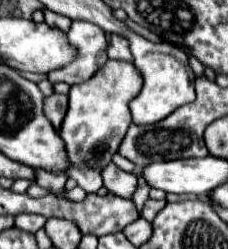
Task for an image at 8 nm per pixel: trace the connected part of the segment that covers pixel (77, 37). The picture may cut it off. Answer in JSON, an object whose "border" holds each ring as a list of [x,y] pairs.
{"border":[[[72,21],[68,31],[68,41],[78,49],[78,55],[72,63],[50,71],[48,81],[52,85],[64,81],[68,85],[82,83],[90,79],[108,59],[106,55],[106,35],[104,31],[88,21]]]}

